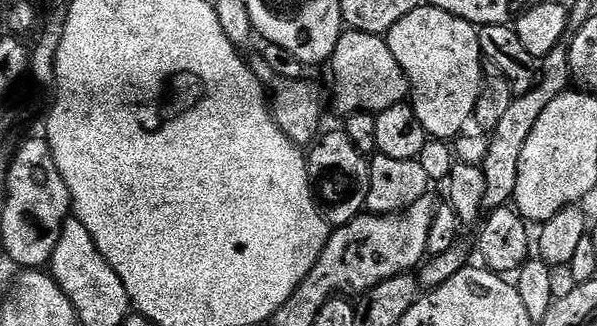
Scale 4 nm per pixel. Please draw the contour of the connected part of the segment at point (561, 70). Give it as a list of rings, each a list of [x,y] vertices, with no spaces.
[[[560,43],[539,61],[531,88],[513,99],[500,115],[493,133],[490,132],[488,151],[482,164],[485,179],[485,191],[482,194],[484,210],[506,206],[512,200],[519,172],[521,149],[528,140],[537,117],[541,115],[549,101],[563,94],[570,84],[567,48],[566,44]]]

